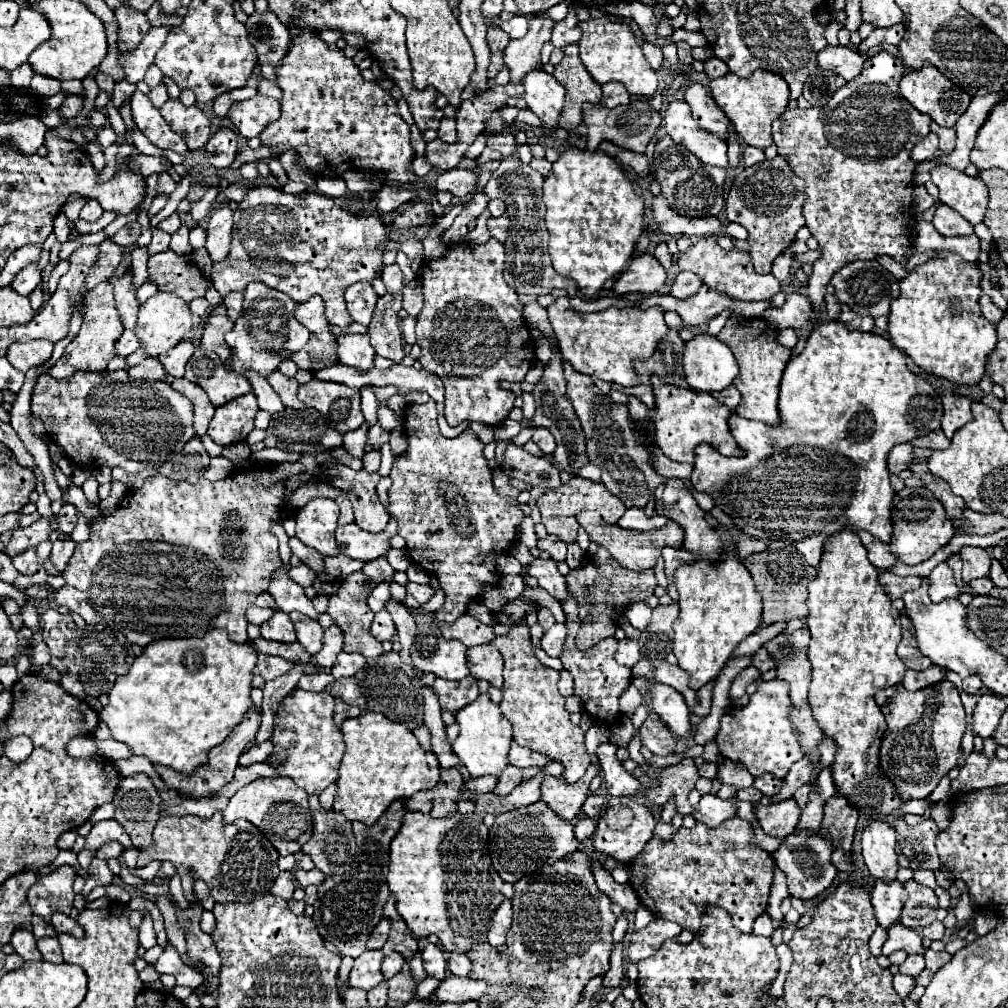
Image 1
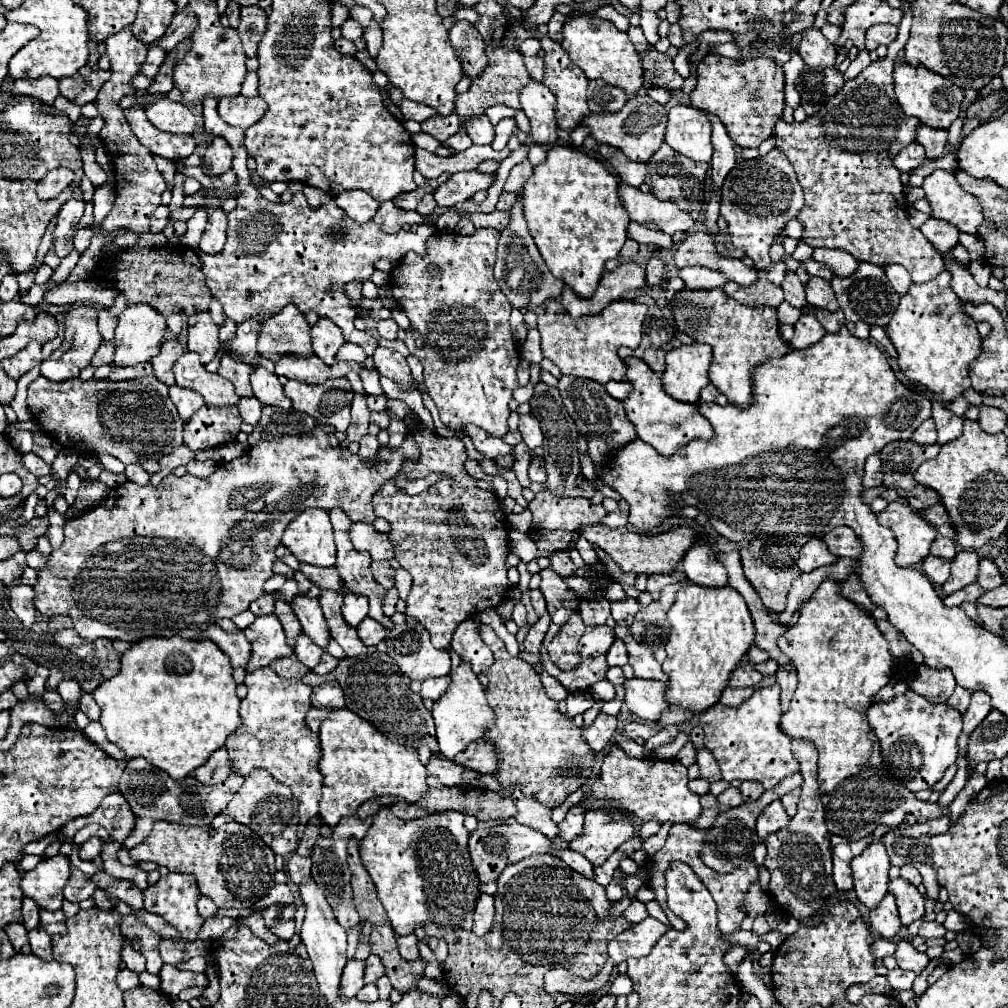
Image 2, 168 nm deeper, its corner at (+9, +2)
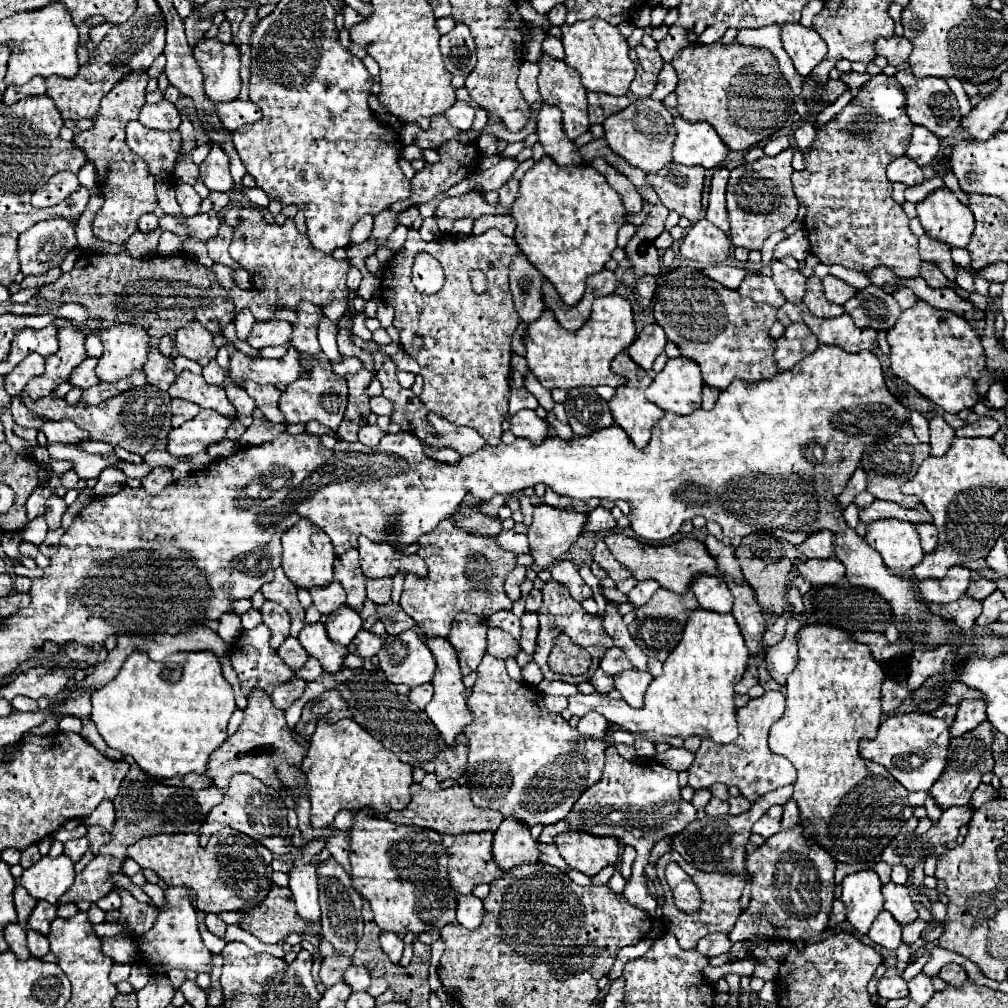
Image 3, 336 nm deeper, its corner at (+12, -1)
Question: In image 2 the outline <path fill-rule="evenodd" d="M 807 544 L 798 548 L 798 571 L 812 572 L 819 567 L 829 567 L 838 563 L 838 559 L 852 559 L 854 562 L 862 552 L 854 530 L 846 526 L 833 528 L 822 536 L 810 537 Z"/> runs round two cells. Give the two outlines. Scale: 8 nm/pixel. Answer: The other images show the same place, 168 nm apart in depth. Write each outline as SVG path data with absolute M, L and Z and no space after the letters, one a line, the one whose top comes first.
M846 526L833 528L831 532L821 536L829 552L838 559L852 559L854 562L862 552L861 545L854 530Z
M810 537L805 540L807 544L798 548L799 557L797 559L798 571L801 573L812 572L819 567L829 567L830 564L838 563L838 558L834 557L825 544L822 537Z

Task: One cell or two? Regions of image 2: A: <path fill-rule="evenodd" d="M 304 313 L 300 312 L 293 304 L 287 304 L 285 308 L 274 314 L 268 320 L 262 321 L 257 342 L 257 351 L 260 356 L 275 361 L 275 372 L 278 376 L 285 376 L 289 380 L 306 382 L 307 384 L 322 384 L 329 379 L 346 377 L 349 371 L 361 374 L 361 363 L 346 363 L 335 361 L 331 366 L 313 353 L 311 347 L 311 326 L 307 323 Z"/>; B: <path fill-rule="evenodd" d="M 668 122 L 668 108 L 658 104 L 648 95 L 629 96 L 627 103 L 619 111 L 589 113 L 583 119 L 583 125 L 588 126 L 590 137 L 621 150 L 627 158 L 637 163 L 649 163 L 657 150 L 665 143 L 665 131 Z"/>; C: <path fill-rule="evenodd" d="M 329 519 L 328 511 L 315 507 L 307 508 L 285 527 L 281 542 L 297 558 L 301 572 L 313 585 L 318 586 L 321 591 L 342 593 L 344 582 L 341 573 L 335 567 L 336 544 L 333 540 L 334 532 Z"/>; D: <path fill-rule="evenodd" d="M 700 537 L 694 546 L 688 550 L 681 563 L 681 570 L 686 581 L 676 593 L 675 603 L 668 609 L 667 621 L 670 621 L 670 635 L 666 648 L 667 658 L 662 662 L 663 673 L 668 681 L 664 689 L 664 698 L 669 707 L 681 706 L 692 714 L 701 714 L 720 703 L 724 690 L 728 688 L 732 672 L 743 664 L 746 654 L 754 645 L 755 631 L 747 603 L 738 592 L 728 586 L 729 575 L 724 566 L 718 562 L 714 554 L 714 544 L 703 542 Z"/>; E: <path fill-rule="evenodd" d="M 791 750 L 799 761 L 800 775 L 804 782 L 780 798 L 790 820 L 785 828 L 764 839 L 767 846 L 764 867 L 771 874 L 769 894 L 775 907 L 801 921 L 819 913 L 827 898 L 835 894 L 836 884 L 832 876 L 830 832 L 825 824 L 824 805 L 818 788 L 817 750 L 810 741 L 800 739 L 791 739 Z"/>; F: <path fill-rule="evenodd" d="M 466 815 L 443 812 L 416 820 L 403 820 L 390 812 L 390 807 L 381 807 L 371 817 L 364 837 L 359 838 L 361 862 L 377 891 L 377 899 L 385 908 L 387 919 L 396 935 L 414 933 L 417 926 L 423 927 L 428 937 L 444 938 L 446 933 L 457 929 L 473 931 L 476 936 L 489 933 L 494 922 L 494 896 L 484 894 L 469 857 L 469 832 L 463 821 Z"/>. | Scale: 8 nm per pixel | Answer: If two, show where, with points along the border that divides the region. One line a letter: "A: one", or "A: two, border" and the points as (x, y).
A: two, border (312, 354), (296, 356), (292, 352), (286, 352), (275, 361)
B: one
C: two, border (300, 563), (309, 563), (319, 567), (334, 567)
D: two, border (686, 581), (690, 580), (704, 587), (727, 586)
E: two, border (801, 787), (797, 809), (790, 819)
F: two, border (481, 892), (473, 904), (472, 930)

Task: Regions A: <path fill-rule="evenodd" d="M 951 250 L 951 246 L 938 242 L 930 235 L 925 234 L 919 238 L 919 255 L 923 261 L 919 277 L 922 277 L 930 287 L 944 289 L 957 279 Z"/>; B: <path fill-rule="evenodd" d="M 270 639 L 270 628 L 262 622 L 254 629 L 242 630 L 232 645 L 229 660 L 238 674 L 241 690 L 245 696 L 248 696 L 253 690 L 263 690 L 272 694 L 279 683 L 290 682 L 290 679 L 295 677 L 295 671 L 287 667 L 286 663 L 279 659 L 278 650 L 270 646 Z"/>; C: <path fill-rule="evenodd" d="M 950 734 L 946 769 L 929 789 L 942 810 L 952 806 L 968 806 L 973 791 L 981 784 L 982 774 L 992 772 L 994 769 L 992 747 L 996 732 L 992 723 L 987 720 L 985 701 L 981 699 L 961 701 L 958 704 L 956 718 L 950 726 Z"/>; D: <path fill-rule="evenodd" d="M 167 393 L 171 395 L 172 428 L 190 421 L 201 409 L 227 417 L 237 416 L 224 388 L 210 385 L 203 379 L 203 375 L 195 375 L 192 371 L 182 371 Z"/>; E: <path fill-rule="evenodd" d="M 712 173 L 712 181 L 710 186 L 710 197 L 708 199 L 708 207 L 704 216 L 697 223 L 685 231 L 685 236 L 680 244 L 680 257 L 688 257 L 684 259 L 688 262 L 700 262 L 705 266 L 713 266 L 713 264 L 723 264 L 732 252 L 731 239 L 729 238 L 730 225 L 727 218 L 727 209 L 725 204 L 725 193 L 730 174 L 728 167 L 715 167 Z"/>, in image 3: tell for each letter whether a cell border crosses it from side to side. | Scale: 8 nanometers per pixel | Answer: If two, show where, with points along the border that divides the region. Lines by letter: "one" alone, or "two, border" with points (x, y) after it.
A: two, border (923, 262), (931, 261), (950, 281)
B: one
C: two, border (986, 719), (964, 734), (951, 738)
D: two, border (171, 398), (184, 398), (187, 401), (195, 402), (201, 408)
E: two, border (702, 216), (715, 224), (728, 234)

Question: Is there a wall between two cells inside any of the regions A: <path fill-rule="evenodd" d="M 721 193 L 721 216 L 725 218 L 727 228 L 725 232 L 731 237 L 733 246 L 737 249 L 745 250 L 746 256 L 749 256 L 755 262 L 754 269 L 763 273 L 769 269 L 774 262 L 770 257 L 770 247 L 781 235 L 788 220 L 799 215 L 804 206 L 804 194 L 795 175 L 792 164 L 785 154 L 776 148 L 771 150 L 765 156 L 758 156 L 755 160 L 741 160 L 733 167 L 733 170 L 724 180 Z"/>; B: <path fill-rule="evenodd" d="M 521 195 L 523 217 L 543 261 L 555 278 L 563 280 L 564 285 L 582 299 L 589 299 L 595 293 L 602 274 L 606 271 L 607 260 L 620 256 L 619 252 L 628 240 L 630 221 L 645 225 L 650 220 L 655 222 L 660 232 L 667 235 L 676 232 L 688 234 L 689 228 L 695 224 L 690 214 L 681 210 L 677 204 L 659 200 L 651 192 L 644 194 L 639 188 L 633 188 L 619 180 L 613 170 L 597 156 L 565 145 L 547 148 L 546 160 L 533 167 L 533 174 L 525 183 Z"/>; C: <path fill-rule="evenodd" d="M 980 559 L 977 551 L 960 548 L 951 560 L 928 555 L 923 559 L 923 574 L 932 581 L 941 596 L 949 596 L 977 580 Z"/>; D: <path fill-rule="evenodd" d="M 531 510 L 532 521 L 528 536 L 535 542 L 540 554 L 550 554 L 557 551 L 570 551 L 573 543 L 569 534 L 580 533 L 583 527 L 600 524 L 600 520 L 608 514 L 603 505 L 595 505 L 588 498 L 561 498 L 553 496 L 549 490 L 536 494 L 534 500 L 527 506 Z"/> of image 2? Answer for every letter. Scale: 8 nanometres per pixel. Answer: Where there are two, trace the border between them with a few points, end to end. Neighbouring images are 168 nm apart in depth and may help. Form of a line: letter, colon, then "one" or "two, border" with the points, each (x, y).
A: one
B: two, border (619, 180), (617, 182), (618, 195), (630, 220)
C: two, border (950, 560), (949, 577), (937, 588)
D: one

